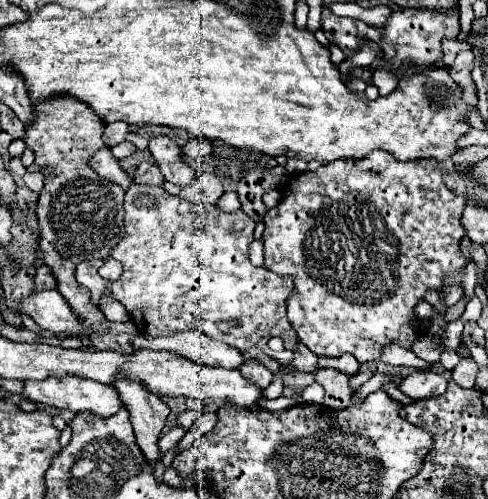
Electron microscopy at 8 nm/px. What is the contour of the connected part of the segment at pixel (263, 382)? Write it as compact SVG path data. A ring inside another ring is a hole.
M249 359L245 365L241 365L239 371L241 371L241 375L245 375L245 379L249 379L251 383L257 383L257 387L261 387L261 389L265 389L273 381L271 371L255 359Z

